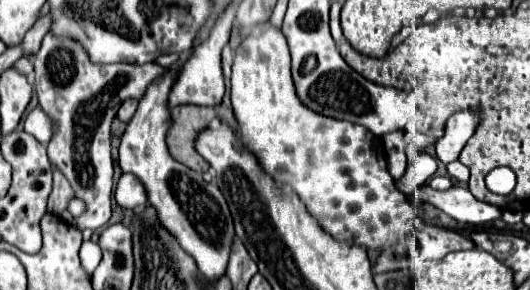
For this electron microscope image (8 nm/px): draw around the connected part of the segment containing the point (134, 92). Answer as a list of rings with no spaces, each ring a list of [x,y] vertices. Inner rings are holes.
[[[46,35],[38,55],[34,57],[36,67],[36,95],[42,111],[54,123],[54,135],[46,149],[50,163],[64,173],[70,181],[74,195],[86,203],[86,211],[74,219],[76,227],[98,231],[102,229],[110,211],[112,193],[112,147],[110,147],[110,123],[116,117],[118,107],[126,99],[142,99],[146,87],[164,75],[164,67],[158,63],[146,65],[94,65],[90,63],[84,49],[70,39],[54,39]]]

